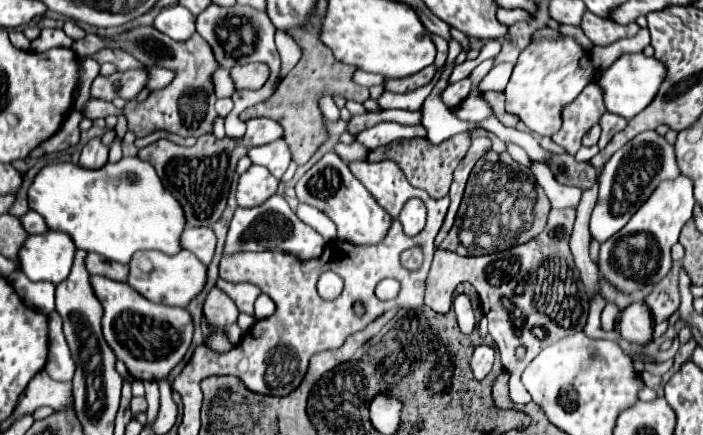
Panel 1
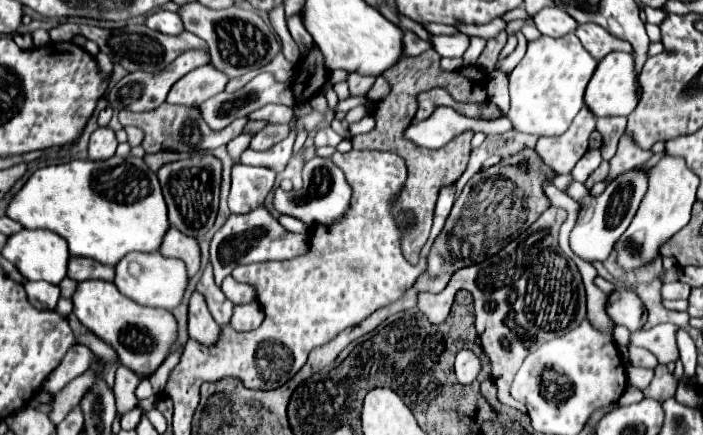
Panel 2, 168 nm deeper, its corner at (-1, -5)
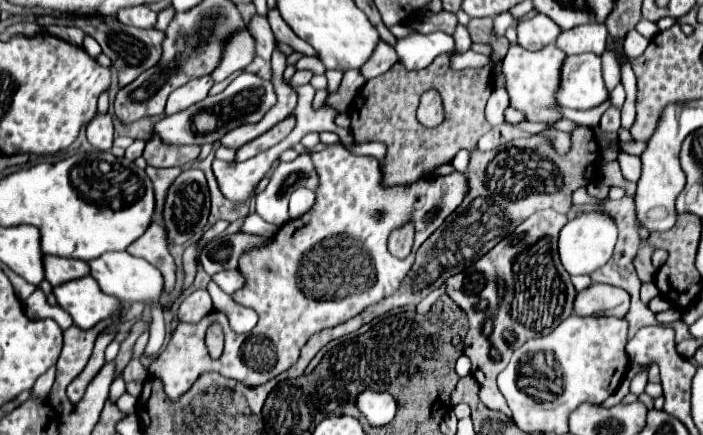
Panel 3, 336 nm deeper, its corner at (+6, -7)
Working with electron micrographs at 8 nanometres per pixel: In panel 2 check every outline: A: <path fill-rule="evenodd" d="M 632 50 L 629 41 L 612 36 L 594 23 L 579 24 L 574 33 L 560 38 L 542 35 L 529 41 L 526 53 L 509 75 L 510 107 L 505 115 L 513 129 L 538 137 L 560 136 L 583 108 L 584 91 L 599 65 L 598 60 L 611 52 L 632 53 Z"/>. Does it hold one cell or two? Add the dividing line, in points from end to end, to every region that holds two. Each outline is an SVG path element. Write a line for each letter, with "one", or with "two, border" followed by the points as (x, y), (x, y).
A: two, border (574, 32), (581, 45), (597, 61)

